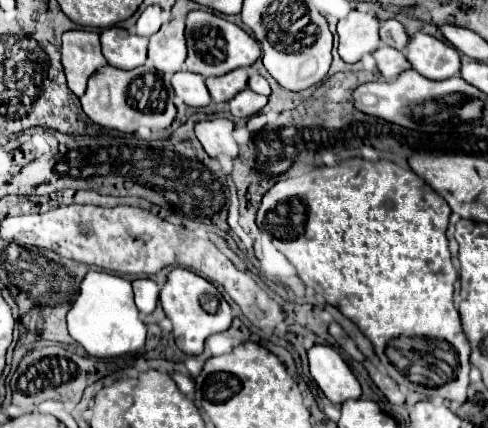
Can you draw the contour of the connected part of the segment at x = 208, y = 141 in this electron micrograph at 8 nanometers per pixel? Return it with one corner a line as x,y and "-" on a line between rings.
212,118
212,120
202,120
194,126
196,138
208,152
208,156
216,158
220,154
226,154
234,158
238,154
236,140
232,136
234,122
228,118

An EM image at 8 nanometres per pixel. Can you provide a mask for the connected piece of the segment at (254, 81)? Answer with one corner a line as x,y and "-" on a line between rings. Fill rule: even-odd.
252,74
252,76
250,76
250,80
248,80
248,88
254,90
254,92
258,92
258,94
270,96
270,86
268,86
266,78
260,76
260,74

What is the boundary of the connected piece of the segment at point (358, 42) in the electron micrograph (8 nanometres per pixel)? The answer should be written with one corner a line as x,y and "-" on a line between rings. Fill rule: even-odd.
352,10
338,22
338,54
344,62
358,62
364,54
378,50
378,44
378,18
374,14

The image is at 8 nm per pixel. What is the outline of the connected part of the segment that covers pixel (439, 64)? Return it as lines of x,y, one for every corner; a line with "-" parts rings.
416,32
404,50
412,68
430,80
446,80
460,72
460,54
446,40

